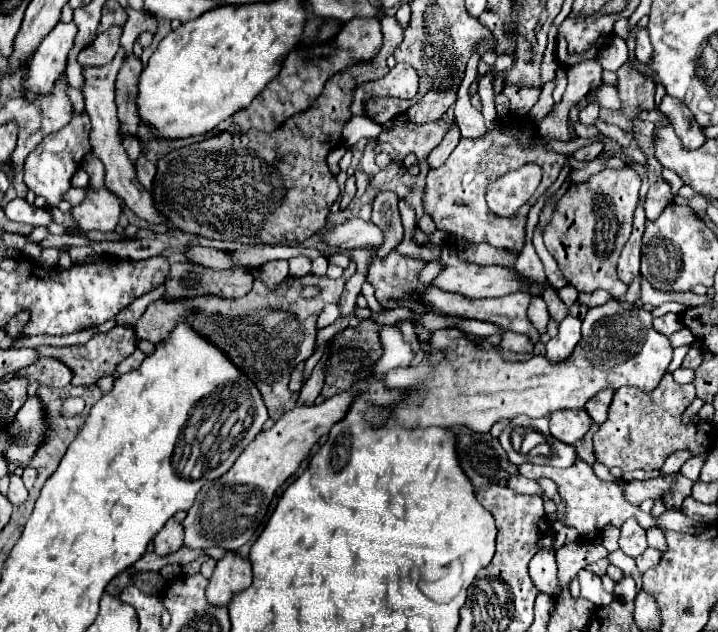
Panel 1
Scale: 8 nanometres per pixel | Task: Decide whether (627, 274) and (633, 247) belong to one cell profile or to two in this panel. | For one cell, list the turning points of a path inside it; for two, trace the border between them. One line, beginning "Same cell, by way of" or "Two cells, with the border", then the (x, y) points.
Same cell, by way of (625, 258)

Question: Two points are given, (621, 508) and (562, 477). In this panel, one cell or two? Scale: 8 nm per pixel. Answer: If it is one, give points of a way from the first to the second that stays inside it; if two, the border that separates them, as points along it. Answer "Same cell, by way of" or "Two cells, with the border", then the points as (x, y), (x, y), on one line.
Same cell, by way of (566, 486)

